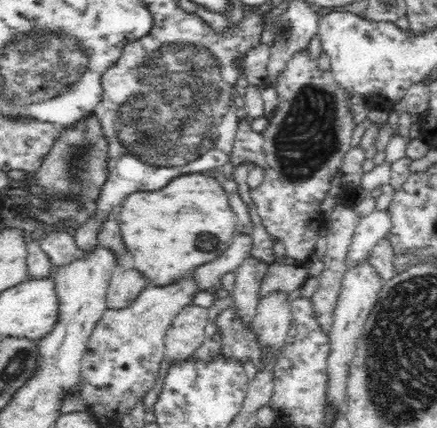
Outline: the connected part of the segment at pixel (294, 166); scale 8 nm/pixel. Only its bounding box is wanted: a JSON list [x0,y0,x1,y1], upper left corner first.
[230,52,356,265]

